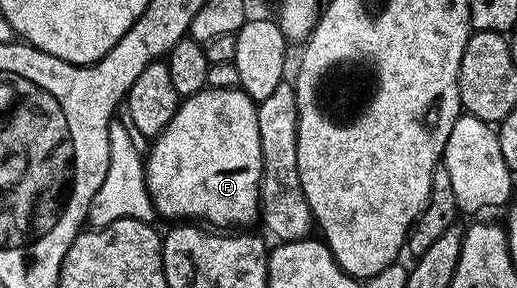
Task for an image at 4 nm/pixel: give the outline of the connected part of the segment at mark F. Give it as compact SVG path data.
M207 87L180 102L177 113L173 113L173 121L155 136L150 144L151 152L148 150L145 155L144 179L156 216L175 219L171 221L198 221L215 229L243 229L246 223L260 218L259 182L263 162L257 129L258 112L256 100L250 99L239 87Z

